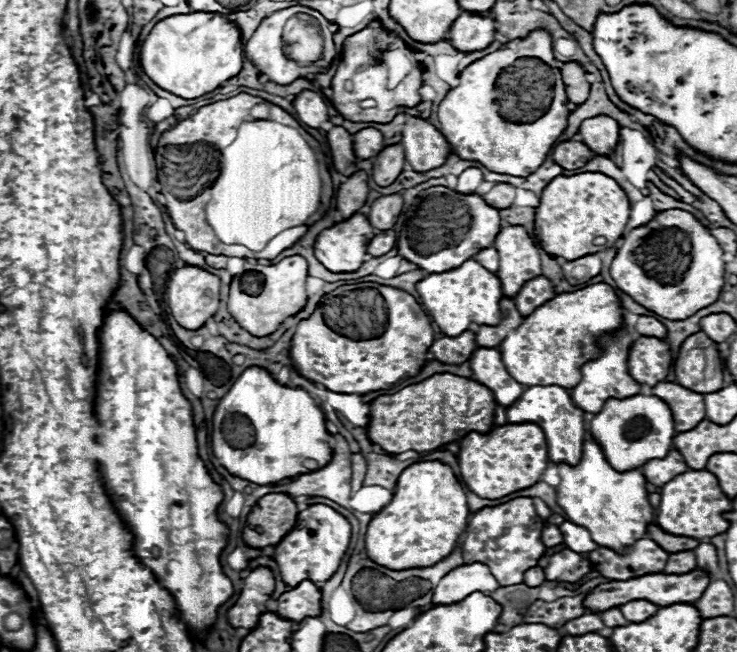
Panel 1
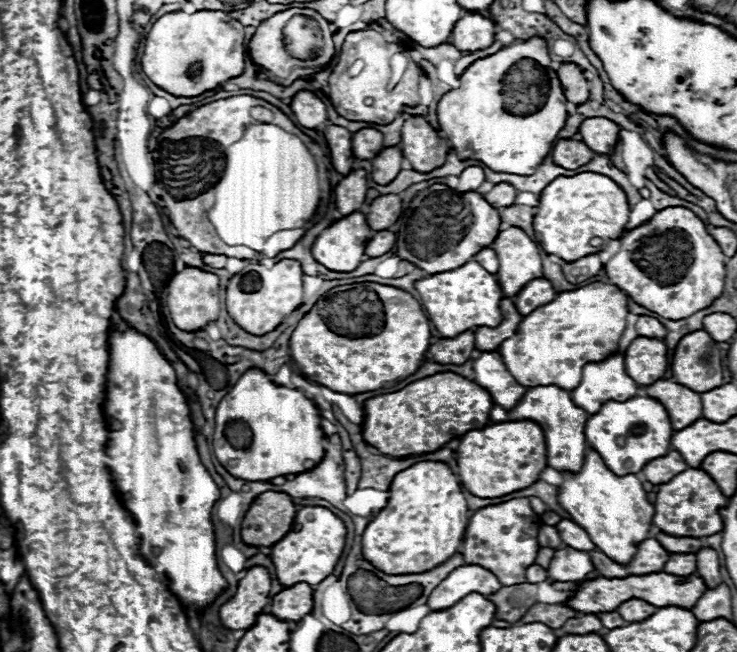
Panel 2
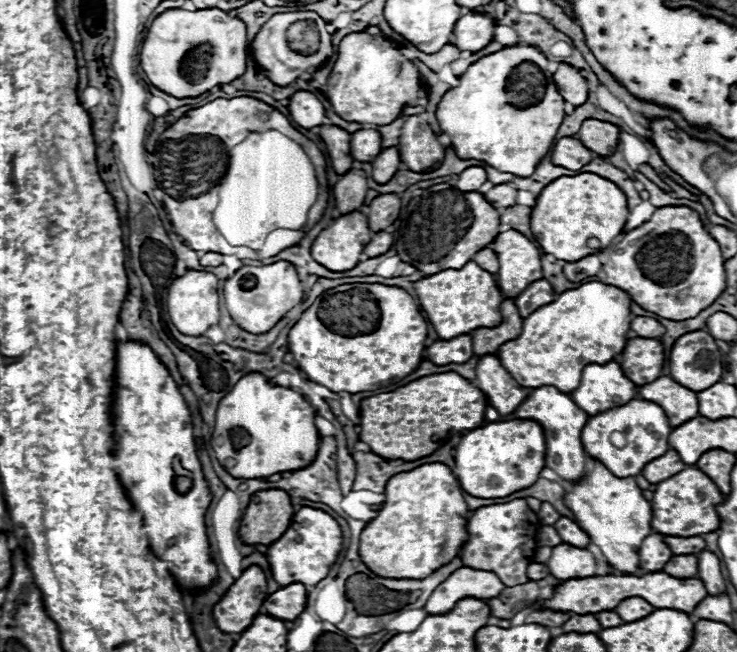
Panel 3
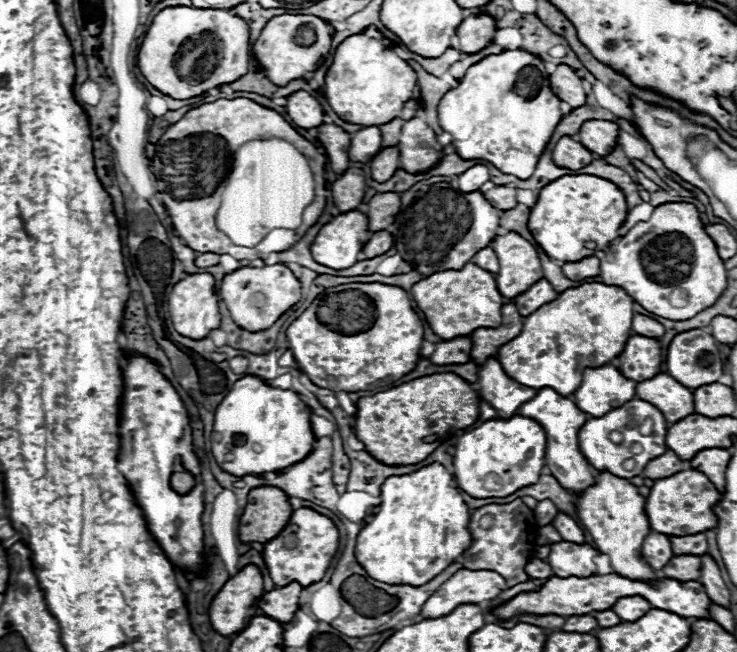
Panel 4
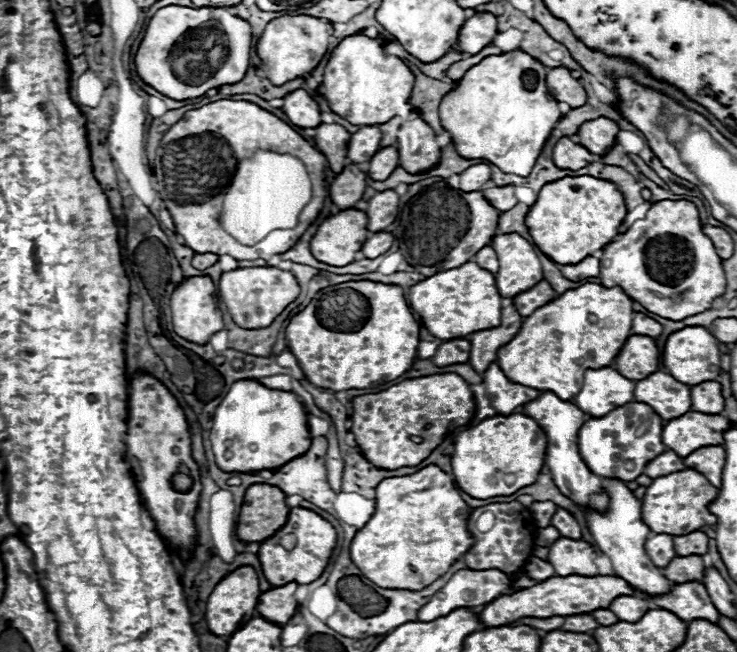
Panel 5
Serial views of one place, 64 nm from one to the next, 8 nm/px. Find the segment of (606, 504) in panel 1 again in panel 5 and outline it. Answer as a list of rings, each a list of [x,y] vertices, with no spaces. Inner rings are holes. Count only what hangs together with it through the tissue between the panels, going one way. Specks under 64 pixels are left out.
[[[616,478],[604,480],[604,492],[608,494],[608,510],[598,512],[592,508],[584,508],[584,512],[586,512],[586,526],[596,540],[596,546],[610,558],[614,574],[624,578],[630,586],[652,596],[670,592],[672,582],[662,576],[660,568],[656,568],[644,552],[644,542],[648,540],[650,530],[648,526],[644,526],[644,520],[640,518],[642,502],[634,496],[634,492],[622,480],[616,480]]]

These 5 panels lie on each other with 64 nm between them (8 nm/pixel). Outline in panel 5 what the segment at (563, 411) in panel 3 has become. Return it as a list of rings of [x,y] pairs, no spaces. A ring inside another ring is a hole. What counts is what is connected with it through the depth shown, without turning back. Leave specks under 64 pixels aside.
[[[542,392],[540,398],[524,404],[522,412],[526,416],[534,418],[538,422],[538,426],[546,432],[546,438],[548,438],[546,466],[550,468],[552,480],[558,486],[558,490],[578,504],[586,504],[586,506],[590,504],[592,508],[604,512],[608,506],[608,496],[602,490],[602,484],[600,484],[602,478],[596,476],[594,472],[590,472],[590,468],[586,466],[586,462],[582,460],[582,456],[578,452],[578,430],[586,422],[586,414],[576,404],[572,404],[568,400],[560,400],[552,392]]]

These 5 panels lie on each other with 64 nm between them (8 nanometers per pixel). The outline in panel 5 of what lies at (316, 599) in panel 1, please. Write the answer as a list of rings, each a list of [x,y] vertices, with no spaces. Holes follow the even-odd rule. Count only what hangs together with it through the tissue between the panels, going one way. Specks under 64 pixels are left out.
[[[290,582],[284,586],[272,588],[268,592],[262,592],[258,598],[258,604],[256,604],[256,612],[270,622],[286,624],[298,608],[296,598],[294,598],[296,588],[298,588],[298,584]]]

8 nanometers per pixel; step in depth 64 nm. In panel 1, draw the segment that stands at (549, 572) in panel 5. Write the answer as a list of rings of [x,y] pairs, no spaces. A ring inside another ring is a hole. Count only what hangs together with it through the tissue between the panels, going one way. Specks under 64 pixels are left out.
[[[536,566],[536,568],[530,568],[526,574],[524,574],[524,584],[526,586],[540,586],[542,582],[546,580],[546,574],[544,574],[544,570],[540,568],[540,566]]]

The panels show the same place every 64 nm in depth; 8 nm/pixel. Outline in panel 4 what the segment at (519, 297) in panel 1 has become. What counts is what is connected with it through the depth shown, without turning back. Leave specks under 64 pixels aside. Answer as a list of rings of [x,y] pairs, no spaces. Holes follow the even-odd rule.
[[[542,278],[540,282],[532,284],[526,292],[518,294],[514,298],[514,302],[516,302],[520,316],[530,316],[534,310],[538,310],[540,306],[544,306],[556,298],[558,298],[558,292],[552,288],[552,284],[548,280]]]

